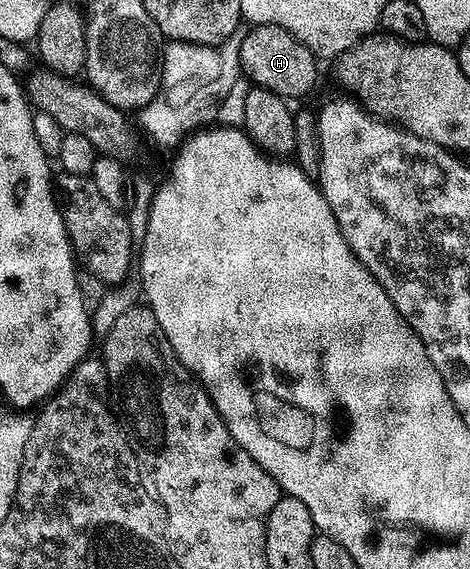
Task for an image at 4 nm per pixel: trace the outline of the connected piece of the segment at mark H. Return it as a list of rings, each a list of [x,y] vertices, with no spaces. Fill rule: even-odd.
[[[256,25],[248,28],[239,45],[237,61],[252,86],[268,89],[285,99],[303,97],[315,85],[315,54],[310,53],[292,33],[280,25]]]

